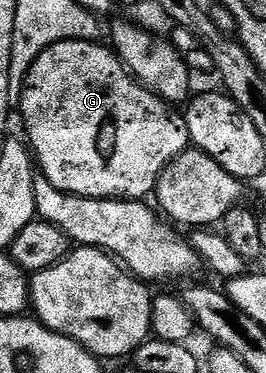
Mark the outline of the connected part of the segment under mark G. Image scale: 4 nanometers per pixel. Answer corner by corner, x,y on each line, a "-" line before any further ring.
64,40
61,43
53,44
47,48
41,56
31,65
30,71
26,74
24,87
21,93
21,119
25,122
25,135
29,138
32,158
36,166
41,166
41,171
45,174
45,179
50,183
52,190
66,195
81,196
93,199
126,199
144,200
144,195
152,196
155,188
162,178
167,165
172,164
178,154
190,146
189,130
180,122
177,123
169,116
170,108
164,99
154,95
148,87
141,86
132,75
129,74
124,63
117,58
116,54
108,46
100,47
101,43
85,42
83,40

